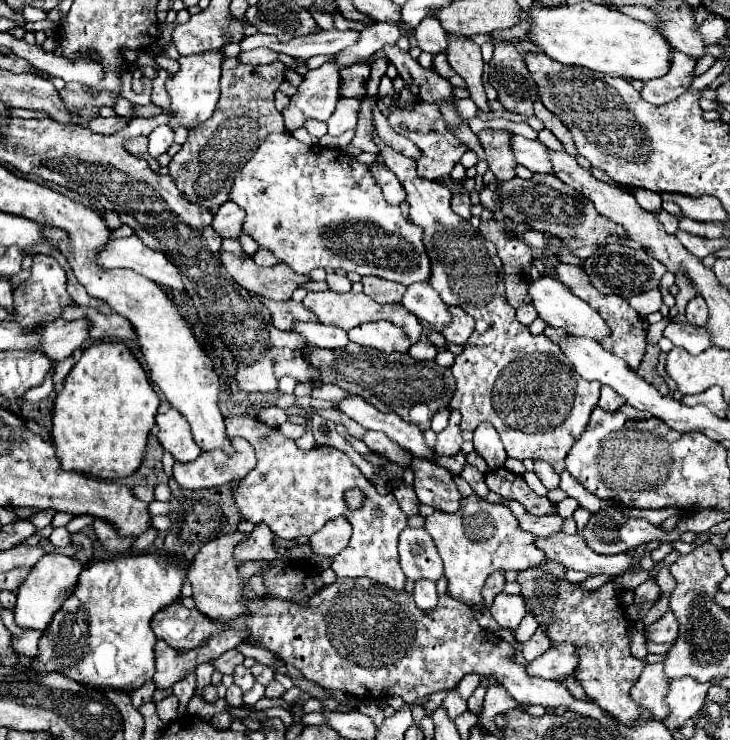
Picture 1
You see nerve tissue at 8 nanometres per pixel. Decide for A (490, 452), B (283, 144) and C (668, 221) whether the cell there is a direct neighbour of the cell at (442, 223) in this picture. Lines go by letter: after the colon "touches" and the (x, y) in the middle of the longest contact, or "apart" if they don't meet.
A: touches (497, 433)
B: touches (423, 245)
C: apart

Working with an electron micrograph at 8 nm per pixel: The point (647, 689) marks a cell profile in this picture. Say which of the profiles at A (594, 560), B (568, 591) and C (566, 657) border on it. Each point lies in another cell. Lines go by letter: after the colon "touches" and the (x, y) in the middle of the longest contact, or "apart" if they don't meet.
A: apart
B: touches (632, 691)
C: apart

